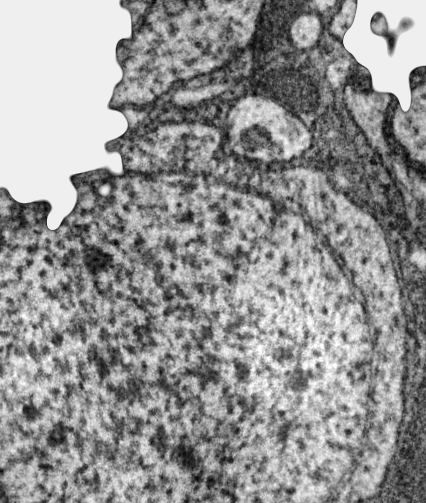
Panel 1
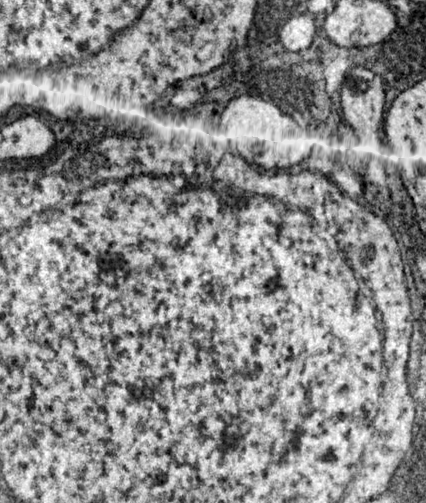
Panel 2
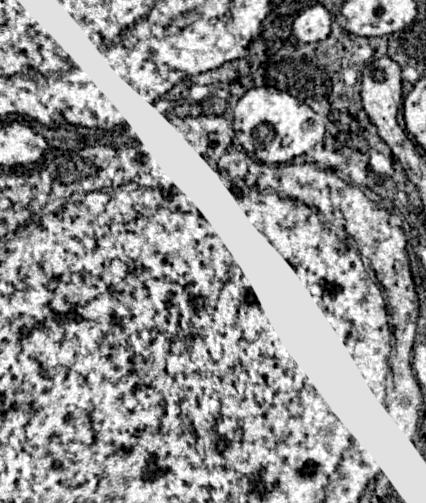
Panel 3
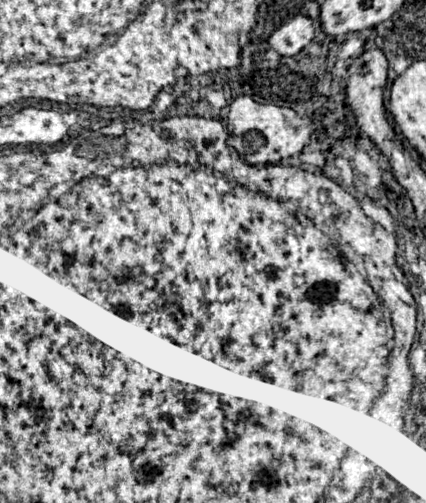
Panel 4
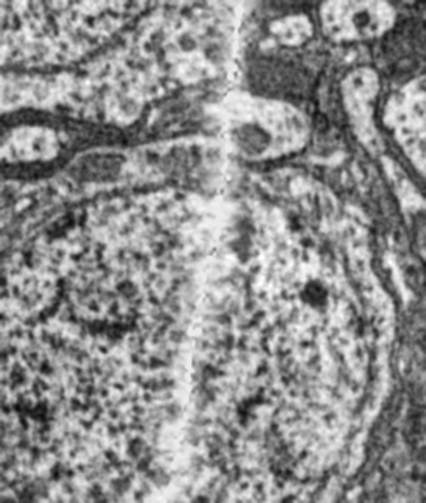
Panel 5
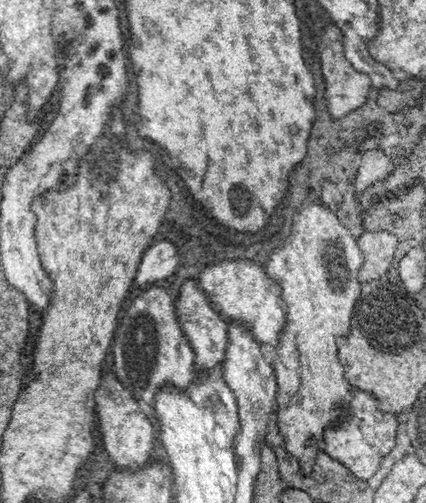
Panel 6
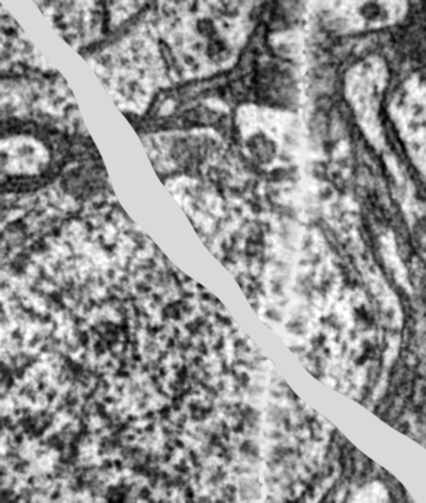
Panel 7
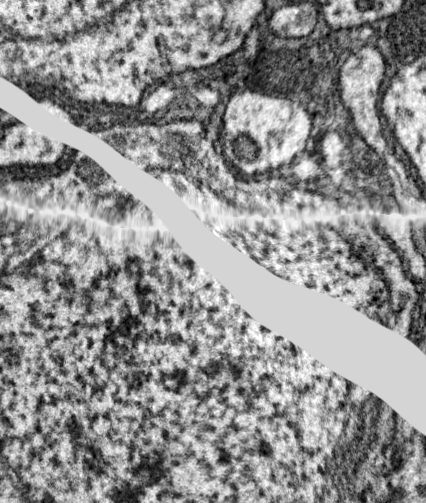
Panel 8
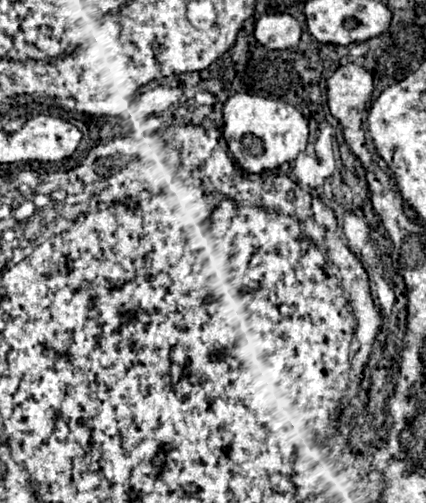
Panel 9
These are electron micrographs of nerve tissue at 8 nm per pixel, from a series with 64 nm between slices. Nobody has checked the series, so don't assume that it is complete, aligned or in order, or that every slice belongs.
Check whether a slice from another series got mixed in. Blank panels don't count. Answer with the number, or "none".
6

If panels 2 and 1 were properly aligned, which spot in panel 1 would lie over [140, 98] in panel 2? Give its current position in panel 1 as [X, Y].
[142, 97]

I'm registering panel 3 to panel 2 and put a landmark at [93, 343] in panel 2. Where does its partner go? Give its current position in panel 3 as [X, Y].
[80, 348]

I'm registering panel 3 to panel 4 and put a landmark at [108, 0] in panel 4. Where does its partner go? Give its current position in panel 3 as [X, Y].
[105, 1]

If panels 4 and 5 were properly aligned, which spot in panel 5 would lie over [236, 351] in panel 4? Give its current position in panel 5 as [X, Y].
[234, 352]

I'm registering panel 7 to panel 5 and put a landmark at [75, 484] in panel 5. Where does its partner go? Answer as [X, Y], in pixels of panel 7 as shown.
[60, 497]

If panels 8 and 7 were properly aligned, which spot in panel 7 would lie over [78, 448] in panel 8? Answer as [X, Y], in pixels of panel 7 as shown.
[67, 464]

